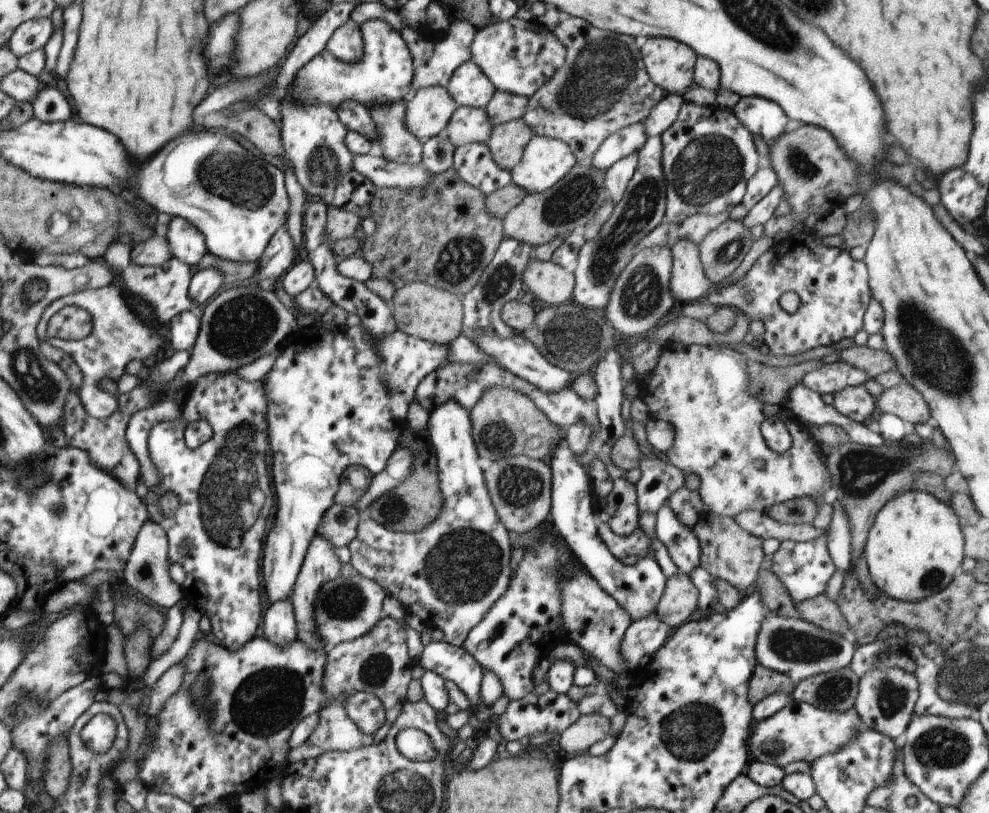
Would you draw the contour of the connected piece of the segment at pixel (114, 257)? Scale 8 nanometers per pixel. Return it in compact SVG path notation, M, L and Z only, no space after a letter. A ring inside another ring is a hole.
M113 240L108 246L103 258L105 262L112 266L113 270L117 270L119 281L126 288L128 293L131 292L134 296L142 298L147 305L151 306L156 317L155 323L158 326L166 322L171 322L178 314L185 311L194 311L200 313L202 308L190 297L190 284L194 275L194 270L187 263L173 258L163 266L161 270L146 269L142 266L137 266L131 260L133 246L124 242Z

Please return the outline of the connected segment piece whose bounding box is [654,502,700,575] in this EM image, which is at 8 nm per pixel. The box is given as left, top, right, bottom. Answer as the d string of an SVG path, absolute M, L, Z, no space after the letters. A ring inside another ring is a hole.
M665 502L654 512L657 544L663 545L679 573L688 575L700 563L700 542L692 531L672 513Z

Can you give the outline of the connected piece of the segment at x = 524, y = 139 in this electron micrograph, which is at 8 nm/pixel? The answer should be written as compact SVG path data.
M522 117L493 126L491 136L486 140L497 166L510 170L523 156L524 148L531 142L532 129Z

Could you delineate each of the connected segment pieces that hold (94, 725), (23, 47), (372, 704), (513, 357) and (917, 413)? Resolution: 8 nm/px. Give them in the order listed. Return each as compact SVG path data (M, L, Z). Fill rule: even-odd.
M109 715L94 716L82 732L84 743L96 754L105 755L116 743L118 726Z
M50 17L27 21L14 32L9 47L20 59L30 52L44 49L53 33Z
M356 692L349 695L346 709L354 725L364 735L373 735L384 723L384 705L371 693Z
M513 334L508 339L500 339L495 335L483 335L476 339L471 339L495 364L501 369L508 370L511 374L520 379L530 382L538 389L546 393L559 392L569 388L573 377L566 370L555 365L550 365L542 354L528 340L519 334Z
M902 381L896 387L884 389L877 397L877 408L901 419L908 427L919 423L931 423L929 404L912 384Z

